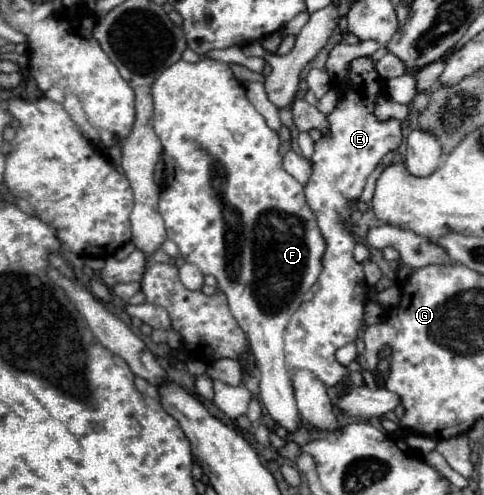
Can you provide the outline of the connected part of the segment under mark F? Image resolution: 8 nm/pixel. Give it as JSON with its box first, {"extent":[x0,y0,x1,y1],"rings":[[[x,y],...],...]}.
{"extent":[152,57,326,431],"rings":[[[204,57],[198,63],[186,63],[186,61],[180,59],[178,63],[170,65],[166,71],[162,71],[162,75],[154,81],[152,99],[154,99],[154,131],[160,137],[162,147],[164,147],[164,161],[168,165],[166,171],[172,171],[170,177],[166,179],[166,185],[164,185],[162,193],[160,193],[160,205],[158,205],[158,211],[164,217],[164,223],[166,223],[168,239],[178,245],[180,255],[184,257],[184,261],[198,265],[204,275],[214,275],[218,279],[218,289],[226,295],[230,313],[234,315],[234,319],[238,321],[238,325],[246,333],[246,337],[250,341],[250,349],[252,349],[252,353],[256,357],[256,365],[258,365],[258,371],[260,371],[260,401],[262,401],[262,405],[268,409],[270,417],[278,425],[282,425],[286,431],[296,431],[298,423],[300,423],[300,415],[298,415],[294,393],[292,393],[290,371],[288,371],[288,365],[286,365],[286,359],[284,359],[284,331],[286,331],[286,325],[288,325],[292,313],[300,307],[302,295],[318,281],[318,277],[322,273],[322,257],[324,257],[324,251],[326,251],[326,241],[324,241],[324,237],[322,237],[322,233],[318,229],[318,221],[314,219],[314,211],[310,211],[310,205],[306,203],[304,187],[284,171],[282,157],[278,153],[280,137],[272,129],[268,129],[268,125],[264,123],[264,117],[248,101],[246,89],[234,79],[228,63],[210,59],[210,57]]]}

